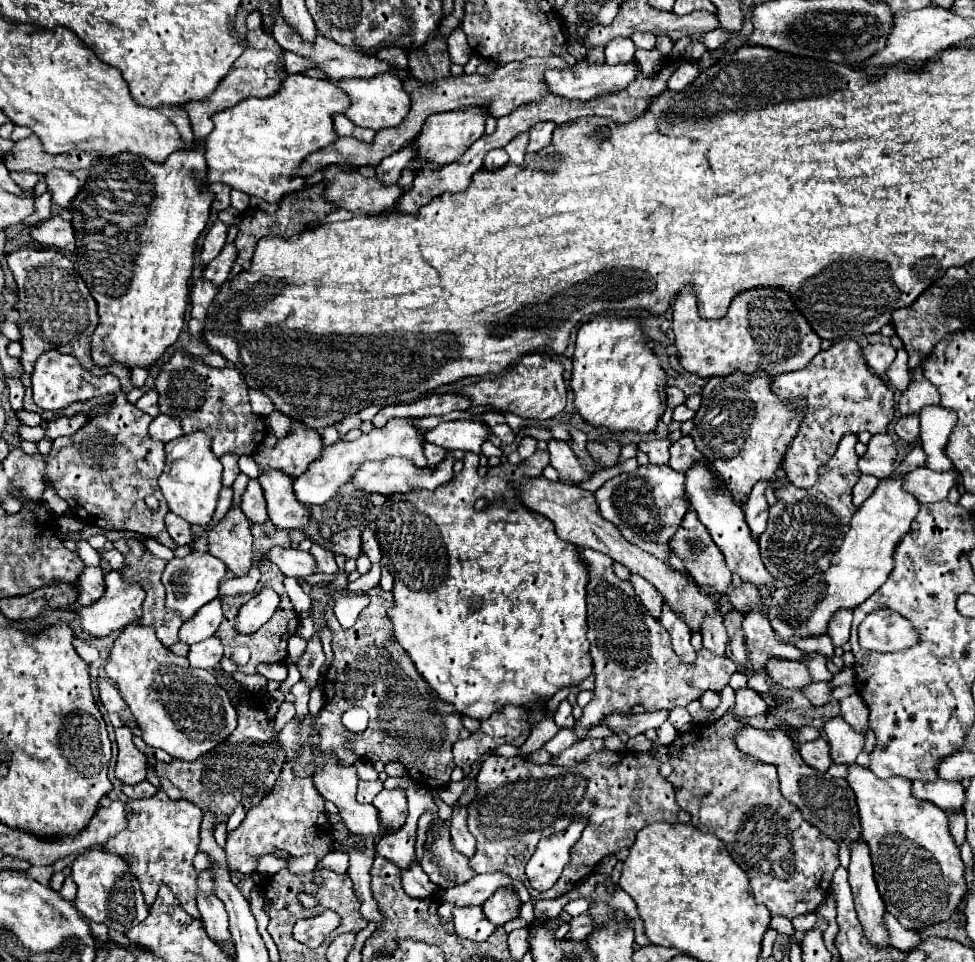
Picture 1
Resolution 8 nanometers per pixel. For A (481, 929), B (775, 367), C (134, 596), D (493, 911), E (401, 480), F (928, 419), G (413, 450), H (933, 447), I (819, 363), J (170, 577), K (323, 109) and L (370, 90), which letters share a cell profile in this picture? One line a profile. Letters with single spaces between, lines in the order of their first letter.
A
B
C
D
E
F H
G
I
J
K
L

